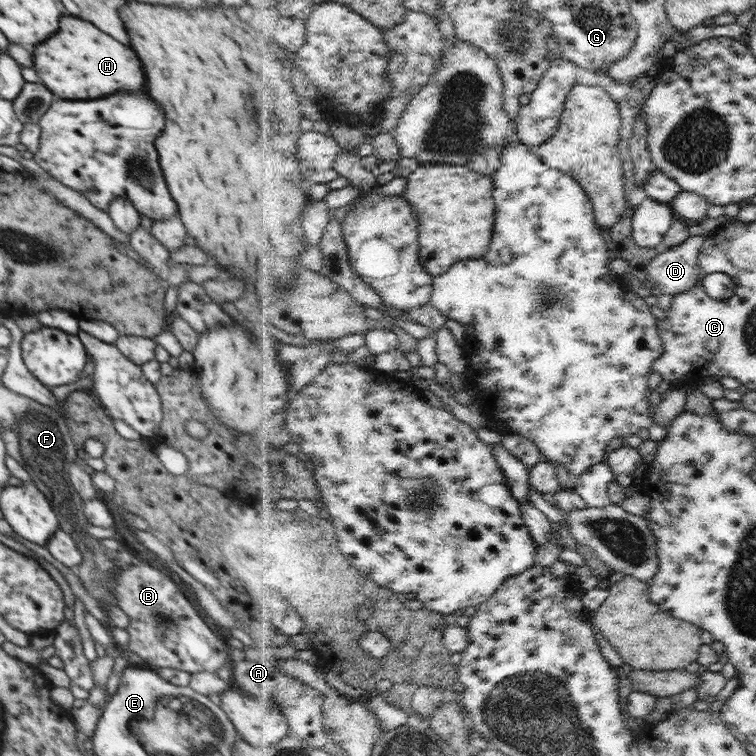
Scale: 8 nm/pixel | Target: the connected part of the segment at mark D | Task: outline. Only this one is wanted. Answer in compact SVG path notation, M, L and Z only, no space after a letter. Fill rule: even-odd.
M692 235L682 246L654 257L647 268L650 284L674 296L693 292L702 274L702 239L702 235Z

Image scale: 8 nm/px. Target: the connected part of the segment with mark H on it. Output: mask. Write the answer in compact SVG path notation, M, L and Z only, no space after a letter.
M64 16L60 30L50 40L36 46L34 68L42 84L66 100L92 100L114 92L134 92L144 84L140 60L128 46L74 16Z

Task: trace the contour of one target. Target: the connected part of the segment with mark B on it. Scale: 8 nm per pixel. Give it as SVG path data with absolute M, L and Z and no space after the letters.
M147 563L120 566L114 576L114 596L130 618L127 648L152 666L177 668L190 674L218 672L230 666L239 652L238 647L218 639L170 577Z

